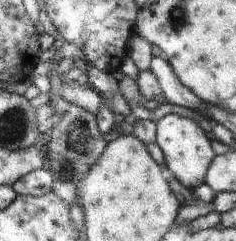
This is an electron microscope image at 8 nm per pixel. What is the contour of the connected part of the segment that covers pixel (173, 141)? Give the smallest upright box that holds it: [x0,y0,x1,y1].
[156,113,212,193]

